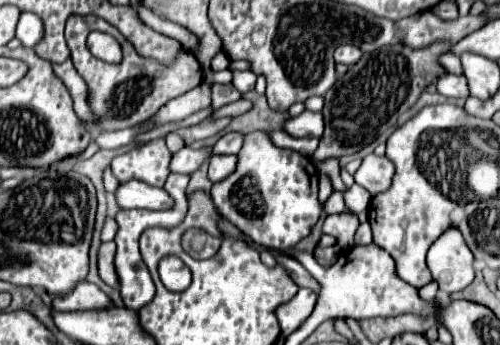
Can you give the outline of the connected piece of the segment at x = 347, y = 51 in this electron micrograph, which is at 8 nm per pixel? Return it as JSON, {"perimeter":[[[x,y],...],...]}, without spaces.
{"perimeter":[[[339,45],[335,49],[335,61],[345,65],[355,65],[361,59],[361,49],[355,45]]]}

